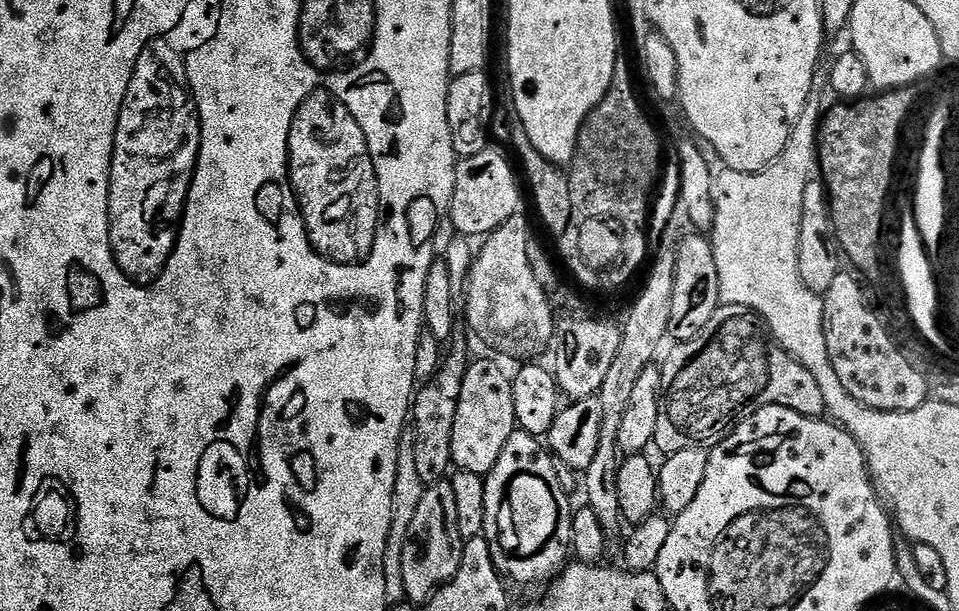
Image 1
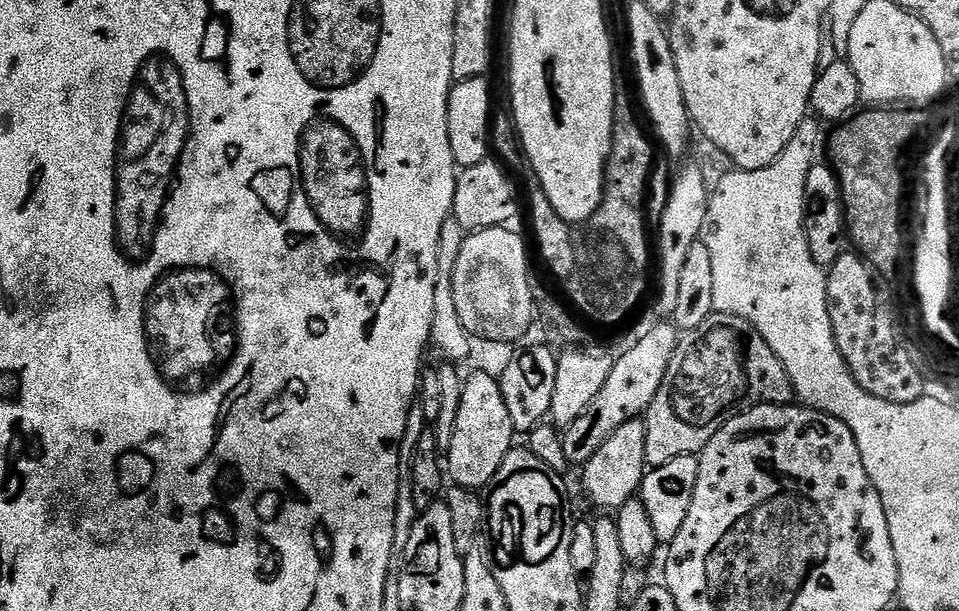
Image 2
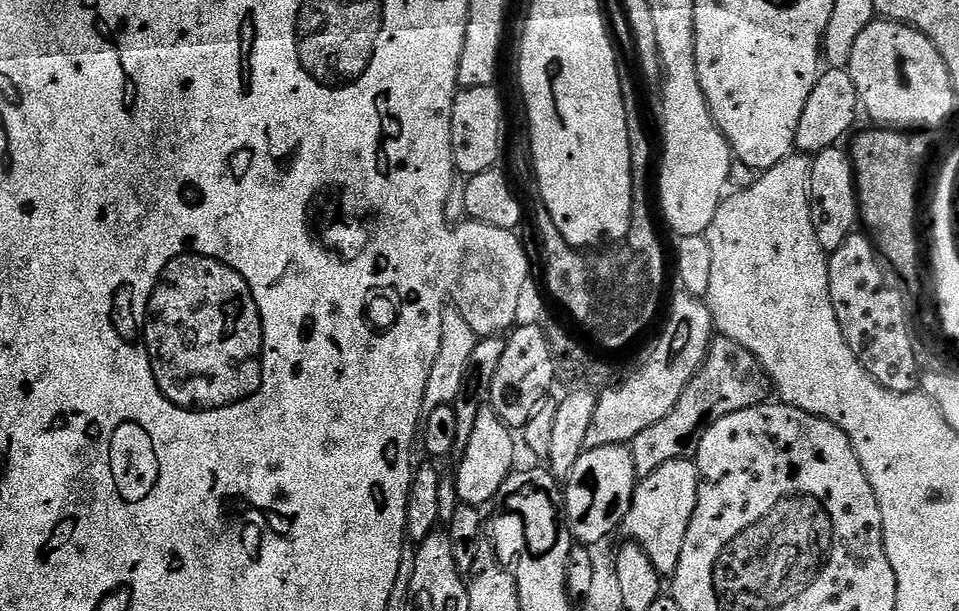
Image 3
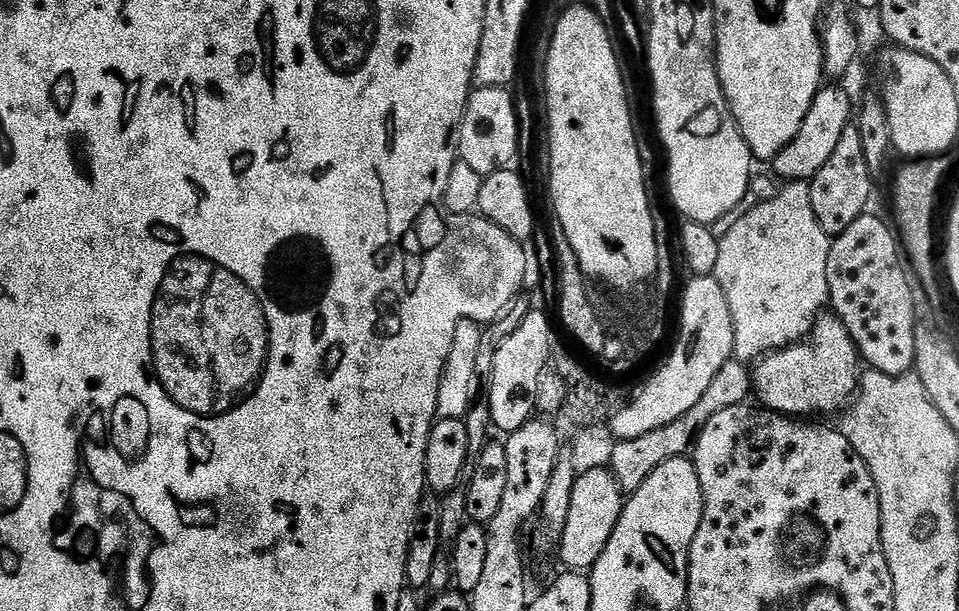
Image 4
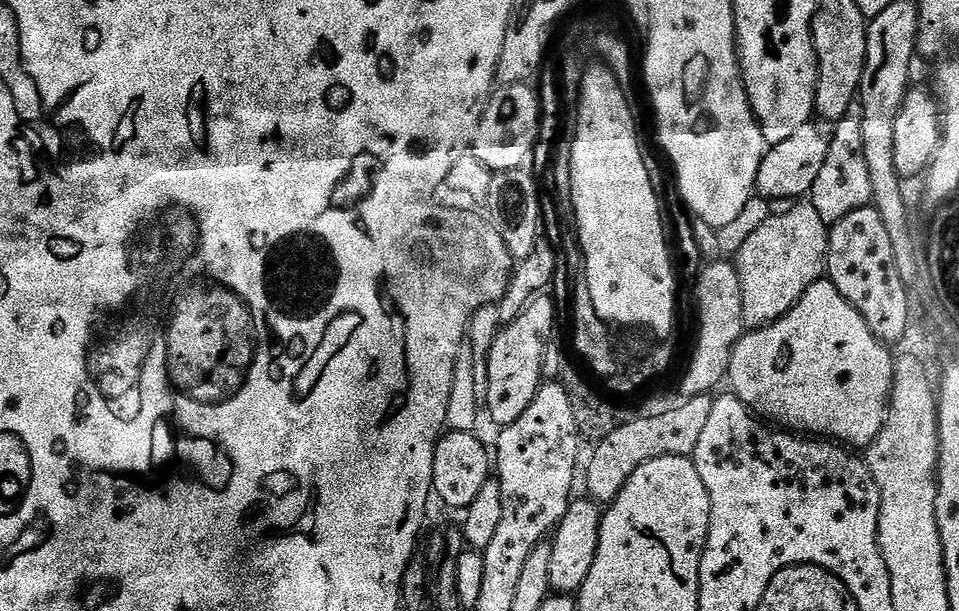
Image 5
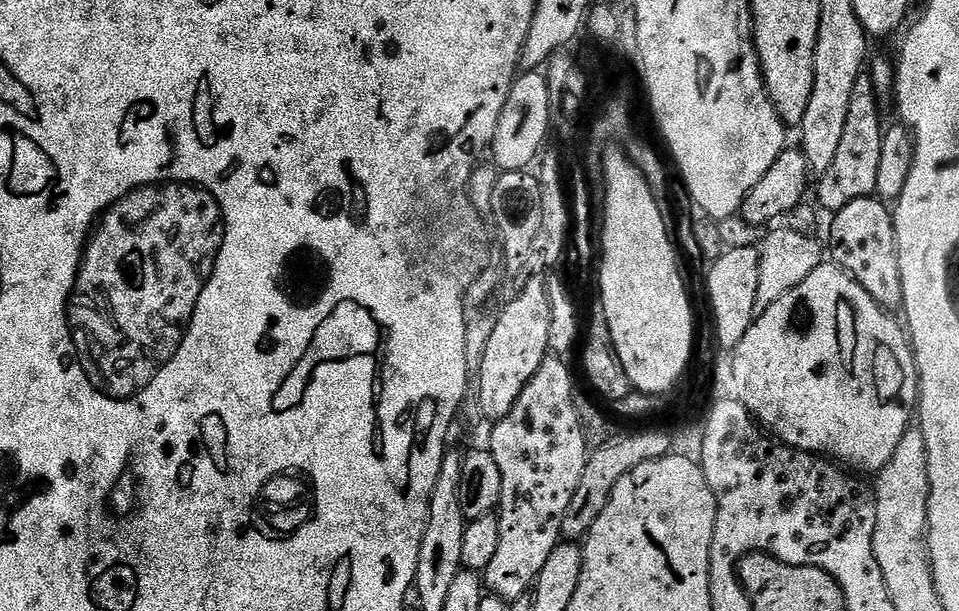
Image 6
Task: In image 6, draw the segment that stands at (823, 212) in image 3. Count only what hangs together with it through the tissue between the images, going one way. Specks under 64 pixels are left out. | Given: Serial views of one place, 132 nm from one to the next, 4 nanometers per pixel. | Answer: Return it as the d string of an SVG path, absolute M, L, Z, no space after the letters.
M861 74L858 78L858 82L854 82L854 91L850 94L850 106L848 107L846 113L846 126L842 133L842 139L839 142L838 150L834 157L834 160L830 162L830 168L825 172L819 173L818 179L820 180L817 182L815 181L814 184L814 192L816 188L816 199L815 203L819 205L821 209L823 207L828 214L835 214L842 210L842 206L850 206L850 202L858 202L858 198L866 198L867 196L876 196L876 187L878 186L878 162L882 159L882 142L884 141L884 134L886 131L886 124L883 124L880 121L880 104L882 104L881 99L877 96L876 91L874 90L874 86L872 85L872 78L871 75L868 74Z

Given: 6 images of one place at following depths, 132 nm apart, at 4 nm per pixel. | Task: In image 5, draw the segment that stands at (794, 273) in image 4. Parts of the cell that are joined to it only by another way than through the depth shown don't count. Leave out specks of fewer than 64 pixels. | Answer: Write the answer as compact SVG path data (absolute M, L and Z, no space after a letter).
M797 202L786 214L764 218L764 221L741 242L734 263L742 282L744 322L749 329L764 328L782 318L800 301L804 291L825 275L829 231L829 225L824 224L822 218L818 218L818 210L814 210L810 202Z

